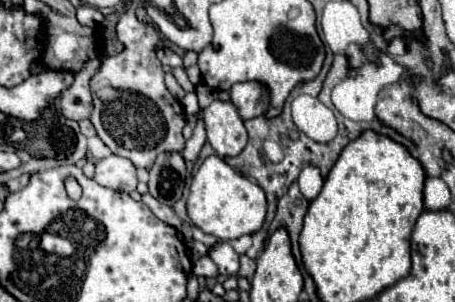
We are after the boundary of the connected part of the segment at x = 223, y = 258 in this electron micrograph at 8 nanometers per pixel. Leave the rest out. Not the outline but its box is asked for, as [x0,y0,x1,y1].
[210,242,240,276]

